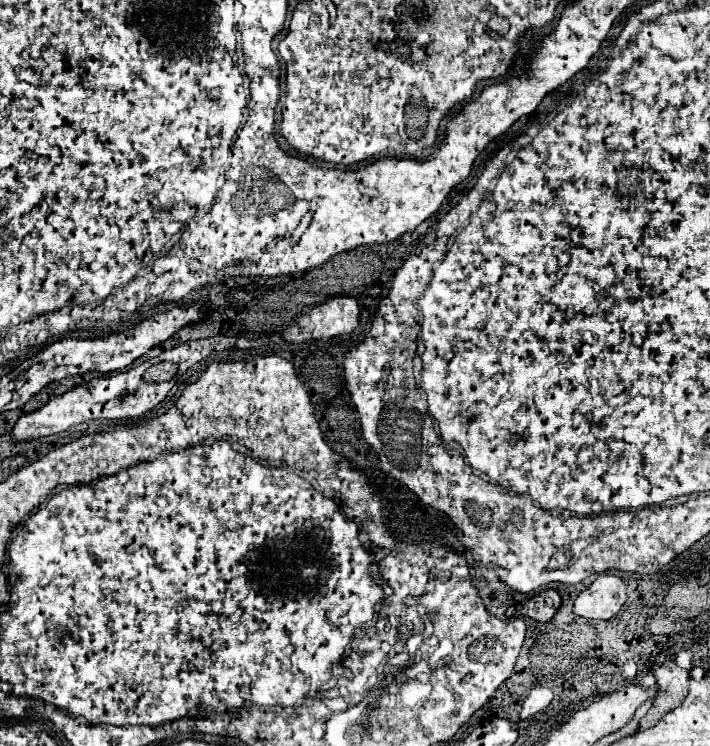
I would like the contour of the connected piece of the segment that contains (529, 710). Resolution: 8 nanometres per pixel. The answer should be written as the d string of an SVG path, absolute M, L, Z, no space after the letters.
M532 688L532 692L528 694L528 698L524 700L522 704L522 712L520 712L520 718L528 718L540 710L544 710L548 704L552 702L552 692L550 688Z

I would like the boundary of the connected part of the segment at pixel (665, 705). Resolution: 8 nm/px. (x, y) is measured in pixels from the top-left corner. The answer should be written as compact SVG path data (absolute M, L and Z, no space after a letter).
M668 660L664 666L660 666L654 676L658 684L658 694L648 714L638 720L640 730L652 728L666 712L679 706L688 694L690 674L687 670L678 668L674 660Z

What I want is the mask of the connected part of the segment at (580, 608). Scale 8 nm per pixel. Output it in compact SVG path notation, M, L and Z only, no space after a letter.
M602 574L576 596L574 614L590 620L610 620L624 602L626 582L616 574Z

